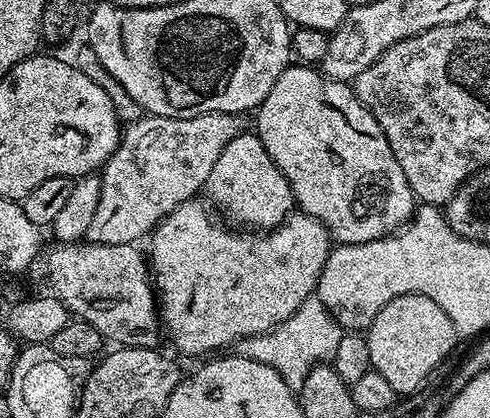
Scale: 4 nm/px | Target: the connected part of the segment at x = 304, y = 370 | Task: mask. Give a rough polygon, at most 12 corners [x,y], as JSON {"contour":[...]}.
{"contour":[[312,296],[237,350],[302,391],[345,333]]}

